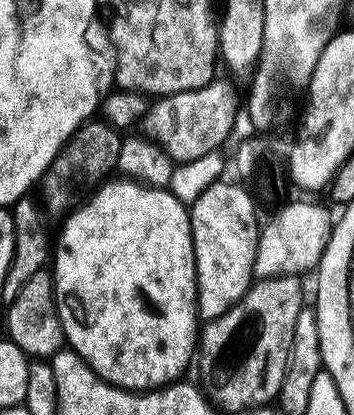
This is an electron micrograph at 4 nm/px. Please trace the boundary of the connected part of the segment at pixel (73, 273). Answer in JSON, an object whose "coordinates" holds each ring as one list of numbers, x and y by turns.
{"coordinates":[[114,179,106,180,104,184,102,184,100,188,88,198,88,200,78,205,72,213,64,218,63,224,65,224,65,226,61,229,61,238,58,239,57,243,55,241,55,252,51,257,53,290,55,291,55,299,57,300,57,310,59,311,59,319,61,320,63,331,65,332,65,340,68,348,72,349,74,353,78,353,79,356,83,358,102,379,109,382,110,385,117,386,119,389,128,389,130,391,157,391,170,383,176,382,178,378,180,378,177,376,188,367,189,360,191,360,192,357,194,360,195,346,199,341,199,318,197,316,197,268,195,267,195,255,193,254,193,232,189,226,189,209,182,201,175,199,175,195,169,192,168,189,150,189,148,185,142,185,128,179,113,180]]}

